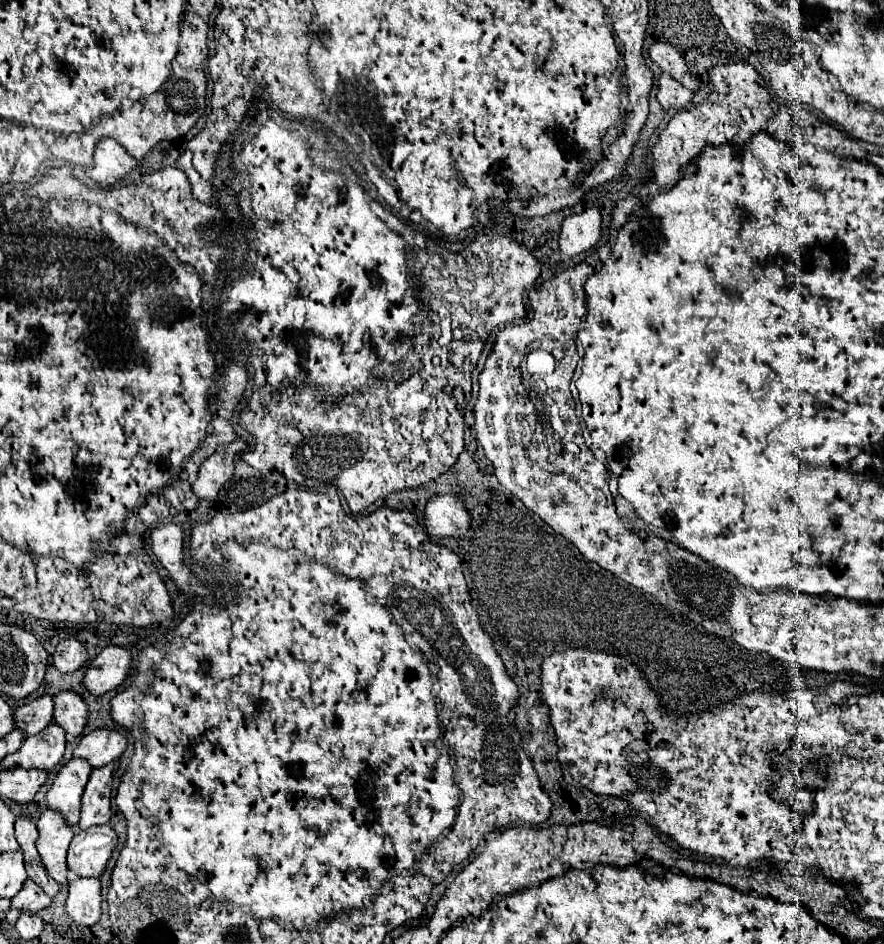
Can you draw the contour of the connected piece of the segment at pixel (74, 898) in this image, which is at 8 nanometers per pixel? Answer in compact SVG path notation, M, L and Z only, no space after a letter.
M79 877L79 879L71 881L65 911L79 925L97 923L101 917L101 883L99 883L99 879Z

